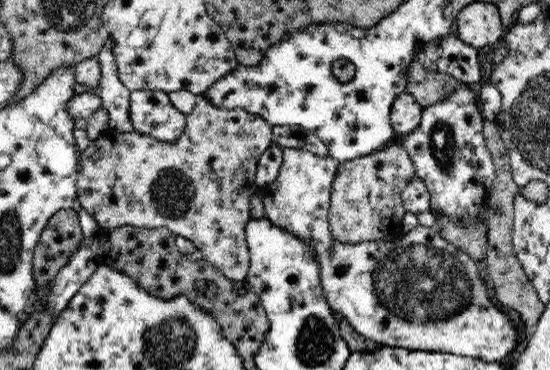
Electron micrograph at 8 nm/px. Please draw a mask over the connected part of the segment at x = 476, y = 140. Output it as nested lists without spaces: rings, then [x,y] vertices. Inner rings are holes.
[[[459,82],[459,88],[449,94],[446,100],[437,102],[428,108],[424,108],[419,126],[407,133],[402,145],[409,153],[413,161],[416,176],[419,177],[430,192],[430,211],[437,216],[446,216],[452,222],[457,218],[460,220],[480,220],[487,222],[487,210],[489,202],[488,190],[495,180],[495,165],[491,151],[487,148],[484,139],[484,115],[477,108],[477,98],[479,98],[477,86],[471,86]]]

